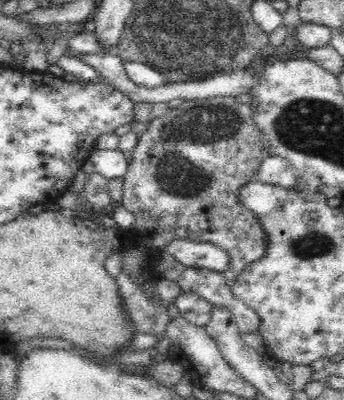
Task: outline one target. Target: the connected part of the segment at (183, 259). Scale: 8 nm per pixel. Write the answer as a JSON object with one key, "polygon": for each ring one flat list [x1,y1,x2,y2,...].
{"polygon":[[177,239,164,246,162,253,169,253,185,268,206,268,229,275,228,254,211,243]]}

